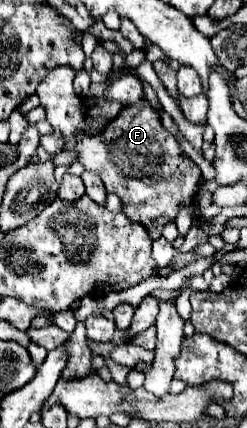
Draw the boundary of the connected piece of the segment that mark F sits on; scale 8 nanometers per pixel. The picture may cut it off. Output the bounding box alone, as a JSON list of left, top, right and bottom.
[61,98,201,240]

